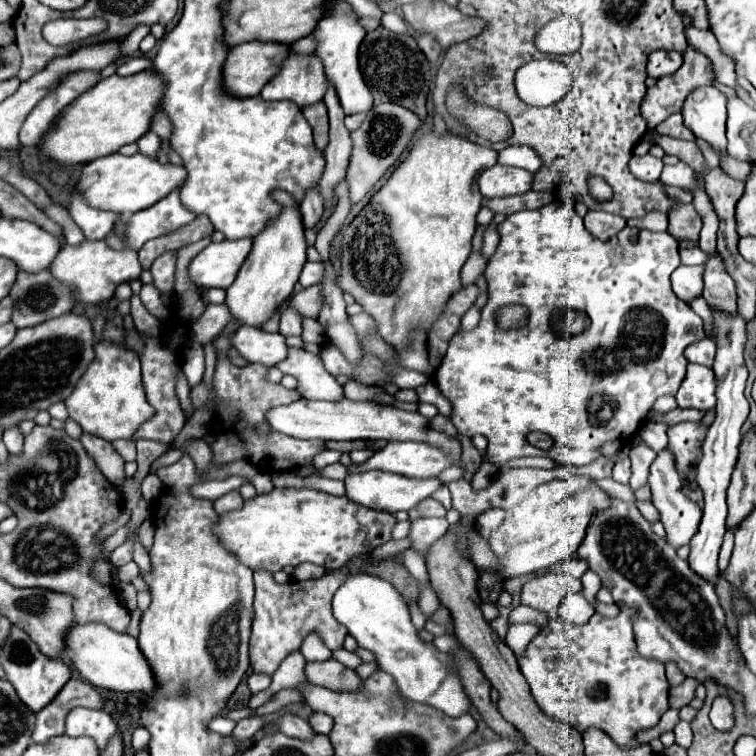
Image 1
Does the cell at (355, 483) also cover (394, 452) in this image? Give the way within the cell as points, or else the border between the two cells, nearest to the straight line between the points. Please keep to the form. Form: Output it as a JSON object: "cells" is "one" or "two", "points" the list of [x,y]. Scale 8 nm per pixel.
{"cells":"two","points":[[351,471],[363,472],[370,470],[381,470],[384,472],[399,474],[400,476],[417,478],[418,480],[428,479],[429,477],[438,477]]}

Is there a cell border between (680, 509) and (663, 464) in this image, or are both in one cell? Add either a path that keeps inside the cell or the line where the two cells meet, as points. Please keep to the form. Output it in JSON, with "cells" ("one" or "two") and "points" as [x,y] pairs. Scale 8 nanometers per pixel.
{"cells":"one","points":[[674,498]]}

